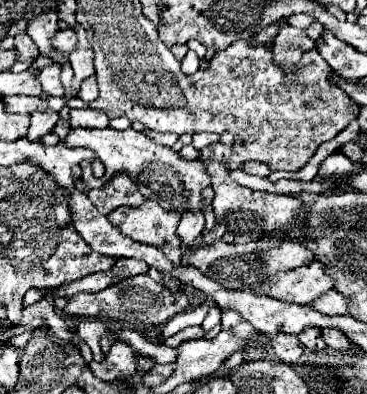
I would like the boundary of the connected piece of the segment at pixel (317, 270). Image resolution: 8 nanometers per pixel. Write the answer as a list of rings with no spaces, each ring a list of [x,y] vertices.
[[[313,262],[289,272],[277,272],[275,276],[267,278],[273,282],[267,294],[291,304],[311,304],[317,300],[317,296],[323,296],[335,288],[335,280],[321,262]]]

